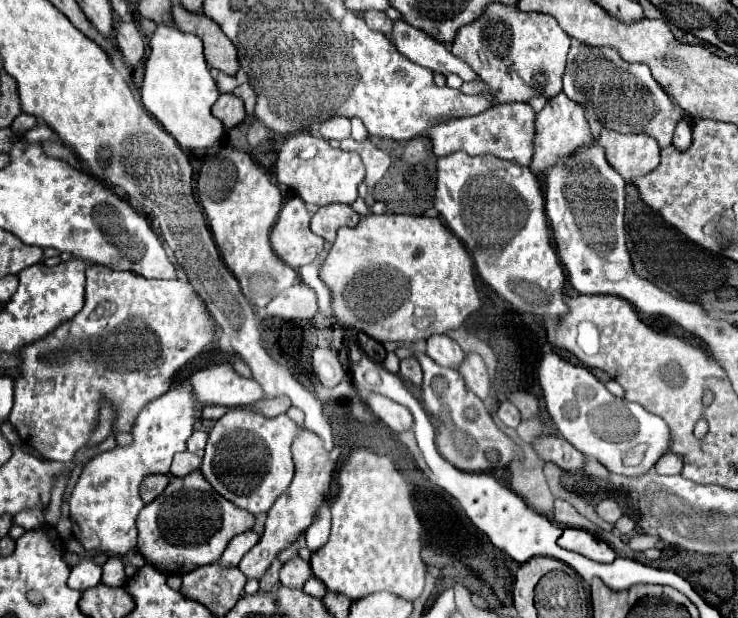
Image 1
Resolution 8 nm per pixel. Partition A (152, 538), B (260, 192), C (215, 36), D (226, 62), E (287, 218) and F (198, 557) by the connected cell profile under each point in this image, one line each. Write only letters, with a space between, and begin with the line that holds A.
A F
B
C D
E

